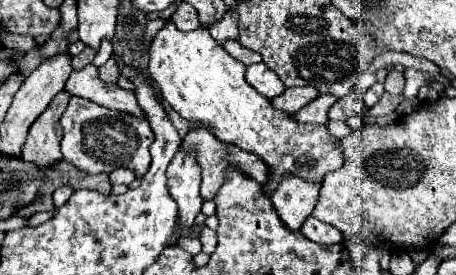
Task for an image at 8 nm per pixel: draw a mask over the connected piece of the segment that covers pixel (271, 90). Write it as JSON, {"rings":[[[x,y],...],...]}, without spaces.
{"rings":[[[256,63],[256,65],[250,65],[246,69],[246,81],[264,97],[268,99],[274,99],[278,97],[286,87],[284,83],[278,79],[278,75],[274,75],[264,63]]]}

